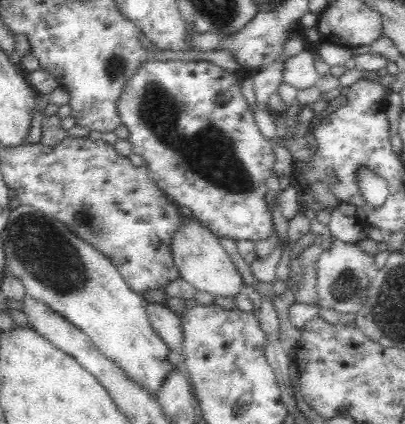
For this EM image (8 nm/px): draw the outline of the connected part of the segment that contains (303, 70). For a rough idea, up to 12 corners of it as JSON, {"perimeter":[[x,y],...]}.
{"perimeter":[[304,49],[285,60],[282,82],[297,90],[314,85],[321,55]]}

